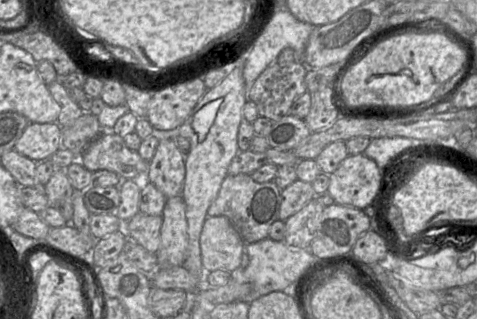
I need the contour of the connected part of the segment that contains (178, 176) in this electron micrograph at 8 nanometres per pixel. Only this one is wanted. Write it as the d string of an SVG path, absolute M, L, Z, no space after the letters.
M160 135L154 156L148 163L147 177L166 198L181 195L185 164L174 139Z

